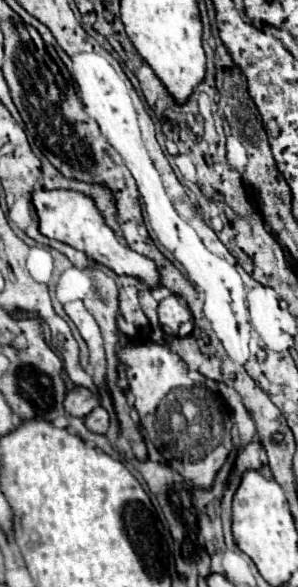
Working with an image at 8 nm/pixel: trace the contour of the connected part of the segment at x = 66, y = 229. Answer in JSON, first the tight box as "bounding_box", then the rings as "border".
{"bounding_box":[32,189,162,289],"border":[[[40,189],[40,191],[32,193],[32,203],[34,203],[36,215],[38,215],[38,229],[48,239],[56,239],[56,241],[62,241],[62,243],[78,249],[78,251],[84,251],[88,257],[92,257],[96,263],[112,269],[116,275],[136,277],[150,289],[162,287],[156,263],[128,247],[124,247],[116,239],[114,231],[104,223],[100,211],[94,207],[90,197],[76,193],[76,191],[44,191],[44,189]]]}

